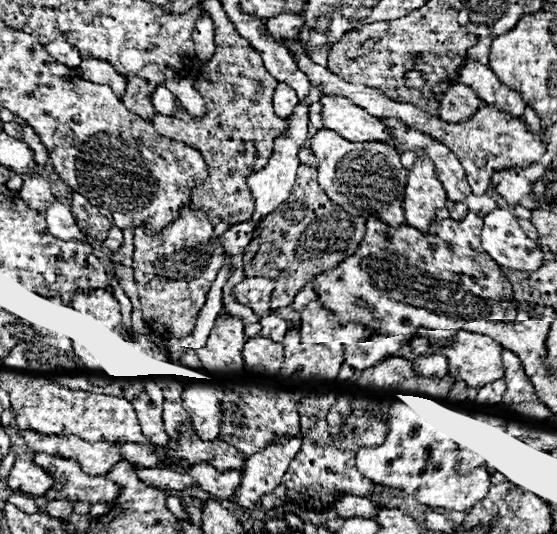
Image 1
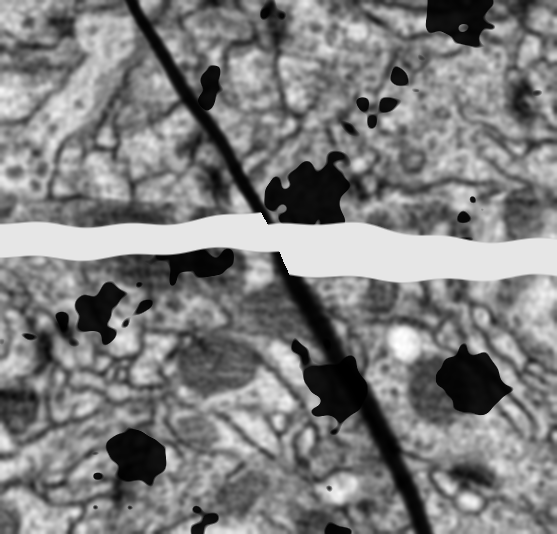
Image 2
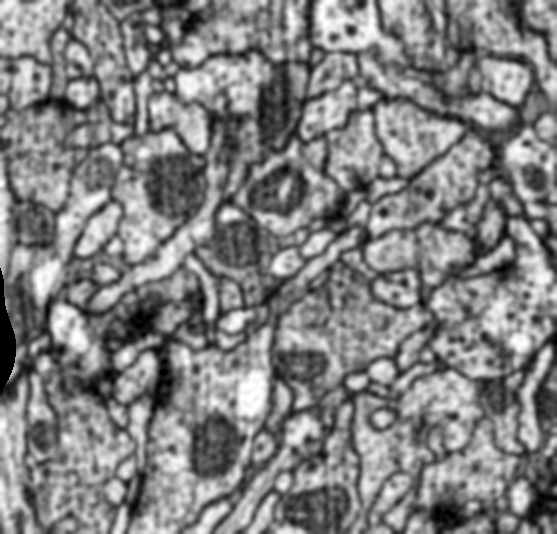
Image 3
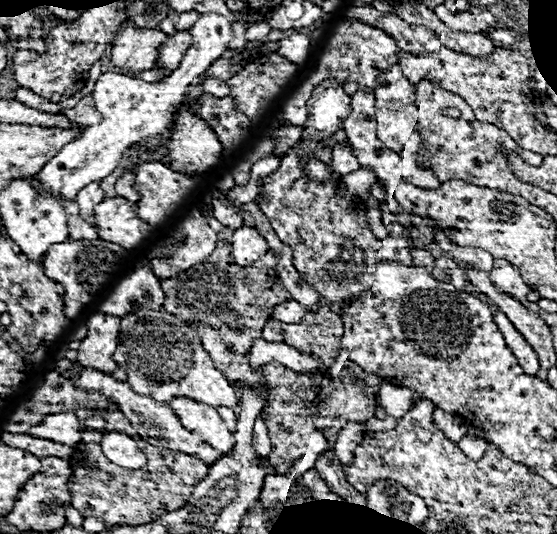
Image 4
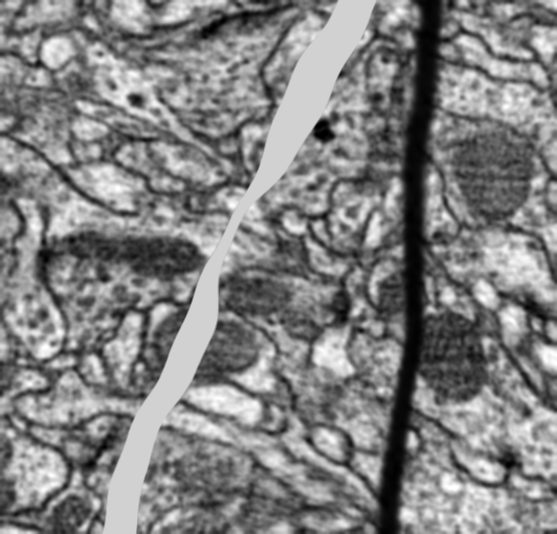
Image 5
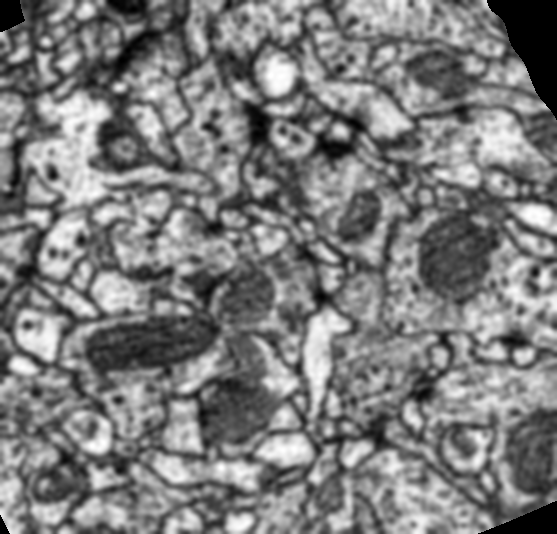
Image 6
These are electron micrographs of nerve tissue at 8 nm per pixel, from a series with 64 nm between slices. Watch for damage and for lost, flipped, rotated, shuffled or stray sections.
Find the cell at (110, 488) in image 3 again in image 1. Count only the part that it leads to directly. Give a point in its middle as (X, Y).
(66, 54)

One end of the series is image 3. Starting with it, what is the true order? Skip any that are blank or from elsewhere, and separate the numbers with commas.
3, 2, 4, 6, 1, 5

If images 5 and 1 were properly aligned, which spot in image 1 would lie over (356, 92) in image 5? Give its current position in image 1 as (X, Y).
(258, 412)

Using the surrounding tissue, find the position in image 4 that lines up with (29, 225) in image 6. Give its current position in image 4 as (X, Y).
(62, 132)

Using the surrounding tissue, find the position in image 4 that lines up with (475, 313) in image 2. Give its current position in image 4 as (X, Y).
(471, 253)

